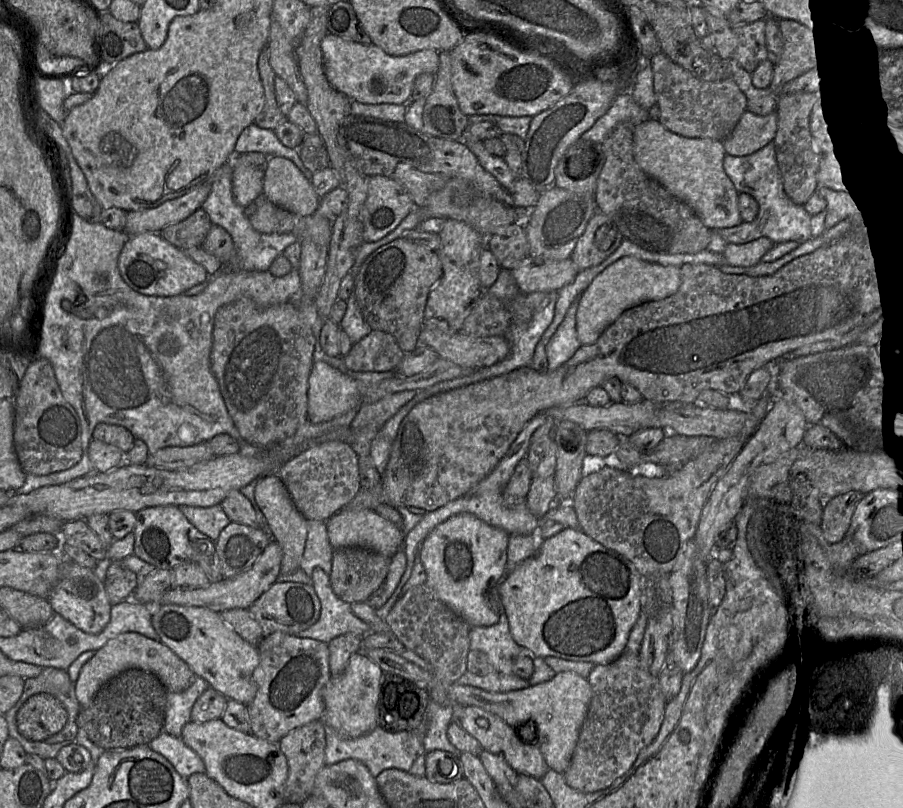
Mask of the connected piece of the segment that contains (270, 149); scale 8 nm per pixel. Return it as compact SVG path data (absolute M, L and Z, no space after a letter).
M254 122L239 135L235 144L235 153L260 152L267 157L279 156L291 160L304 176L311 180L312 172L303 165L297 148L283 145L272 129L264 129Z

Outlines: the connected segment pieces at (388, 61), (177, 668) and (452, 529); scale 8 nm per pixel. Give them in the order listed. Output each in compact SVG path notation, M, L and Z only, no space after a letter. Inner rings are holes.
M331 33L322 39L320 47L324 74L330 85L351 100L364 104L405 104L411 97L415 78L421 73L435 74L439 68L436 50L391 56L376 45L364 45Z
M137 632L122 633L109 640L82 666L75 688L75 694L81 708L90 705L94 695L103 684L131 668L155 674L168 691L175 693L186 690L197 676L180 657L161 641L152 640Z
M461 513L435 527L422 543L420 558L427 575L425 584L471 627L491 626L499 620L498 607L490 591L498 588L500 578L506 573L509 537L506 531L493 527L470 513Z

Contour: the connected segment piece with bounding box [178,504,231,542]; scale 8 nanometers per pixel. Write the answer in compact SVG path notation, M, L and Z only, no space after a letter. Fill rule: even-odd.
M220 504L210 507L178 506L188 521L214 542L231 521Z

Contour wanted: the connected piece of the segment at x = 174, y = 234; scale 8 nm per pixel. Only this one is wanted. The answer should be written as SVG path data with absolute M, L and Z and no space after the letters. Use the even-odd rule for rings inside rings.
M200 207L184 220L166 226L160 233L177 248L187 250L201 247L212 225L207 212Z

